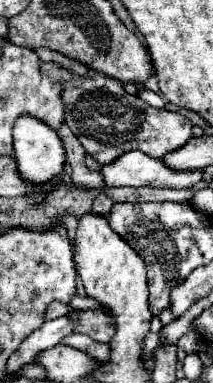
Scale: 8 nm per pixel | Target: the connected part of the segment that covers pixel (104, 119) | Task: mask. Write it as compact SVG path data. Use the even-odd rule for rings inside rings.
M57 62L41 64L41 74L55 76L55 82L61 82L65 122L99 164L113 162L129 150L143 150L151 158L163 158L167 152L181 148L193 136L193 124L189 118L179 112L153 108L139 96L127 94L117 78L109 78L97 70L89 70L87 76L77 76L73 70L67 70Z

